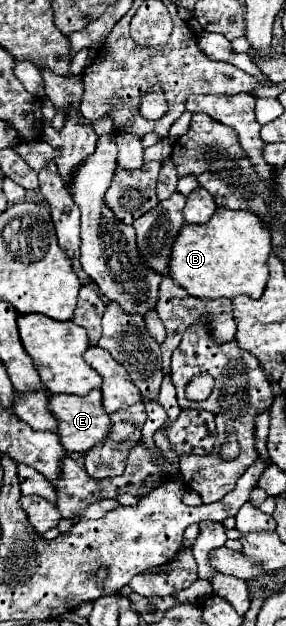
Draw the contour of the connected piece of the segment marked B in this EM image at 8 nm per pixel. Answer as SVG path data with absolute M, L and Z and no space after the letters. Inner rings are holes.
M218 207L212 215L212 219L208 221L208 225L184 225L180 235L176 237L172 255L170 255L170 277L184 287L190 295L194 297L208 297L208 299L216 299L216 297L238 297L238 295L248 295L252 299L262 297L264 287L268 283L268 265L266 259L270 257L270 231L268 227L262 223L262 219L258 219L258 215L254 215L252 211L232 211L232 209L222 209Z

